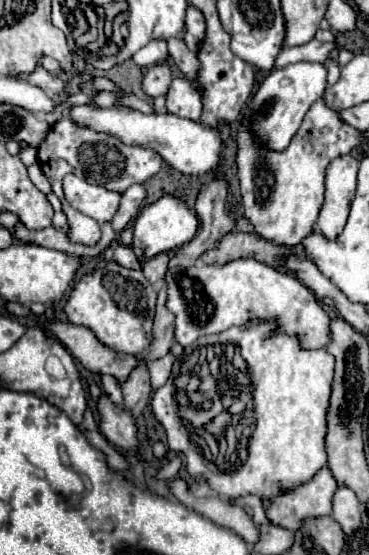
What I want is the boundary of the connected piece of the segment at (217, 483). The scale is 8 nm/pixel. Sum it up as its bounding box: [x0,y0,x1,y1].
[151,322,335,506]

